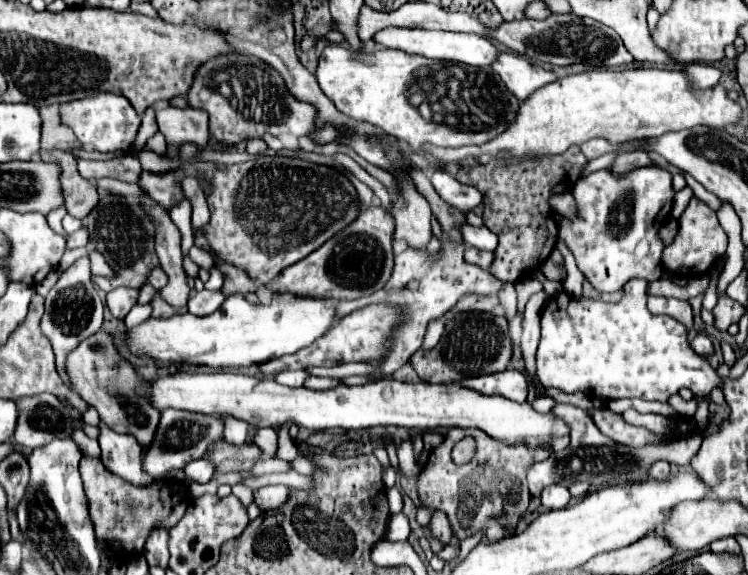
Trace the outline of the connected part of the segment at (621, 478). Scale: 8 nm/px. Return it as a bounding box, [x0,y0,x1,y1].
[526,403,702,497]

